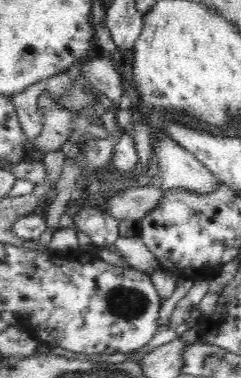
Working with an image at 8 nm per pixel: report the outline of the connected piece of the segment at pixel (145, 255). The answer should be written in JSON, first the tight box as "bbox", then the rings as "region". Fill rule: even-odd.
{"bbox":[116,235,160,274],"region":[[[139,235],[119,236],[116,239],[116,250],[125,260],[128,268],[146,274],[154,272],[160,268],[160,263],[153,252],[145,245]]]}

